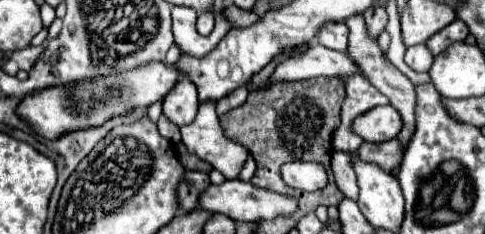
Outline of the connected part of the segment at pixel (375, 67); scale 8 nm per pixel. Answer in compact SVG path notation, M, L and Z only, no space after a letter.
M353 16L351 20L347 20L347 26L351 30L351 48L349 48L349 56L357 60L357 64L363 68L363 72L367 72L369 82L383 92L391 106L397 108L397 112L403 118L403 130L399 132L397 140L403 144L403 148L407 148L413 132L415 132L415 86L409 82L407 76L403 76L391 62L387 62L379 50L379 44L367 44L367 40L363 40L363 16Z

